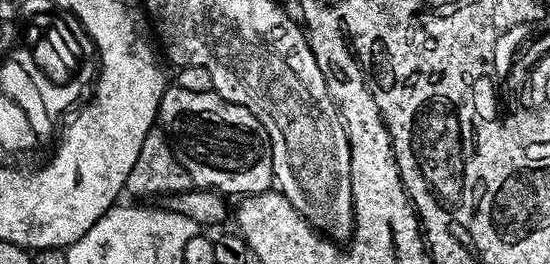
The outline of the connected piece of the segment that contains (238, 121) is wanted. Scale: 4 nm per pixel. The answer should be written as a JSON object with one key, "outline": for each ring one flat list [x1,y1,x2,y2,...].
{"outline":[[172,85,160,102,158,123,168,136,174,157,197,188,243,197,273,186,272,146,262,121,250,109,226,101,213,90,190,93,190,89]]}

